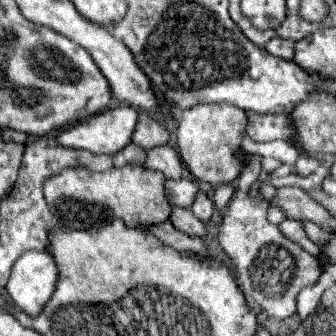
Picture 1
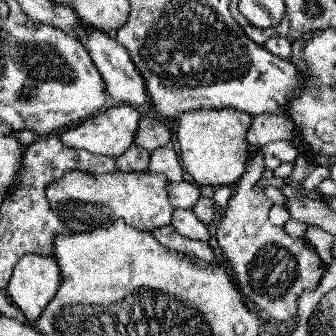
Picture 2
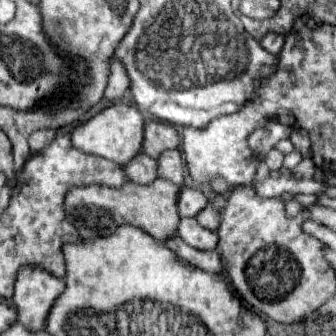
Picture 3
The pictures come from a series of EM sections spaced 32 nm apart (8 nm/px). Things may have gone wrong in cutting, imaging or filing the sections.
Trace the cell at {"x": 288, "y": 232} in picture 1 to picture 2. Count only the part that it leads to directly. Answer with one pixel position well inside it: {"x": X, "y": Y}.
{"x": 294, "y": 228}

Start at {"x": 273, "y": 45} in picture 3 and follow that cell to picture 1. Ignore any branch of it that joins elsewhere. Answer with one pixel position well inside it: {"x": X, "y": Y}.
{"x": 281, "y": 48}

